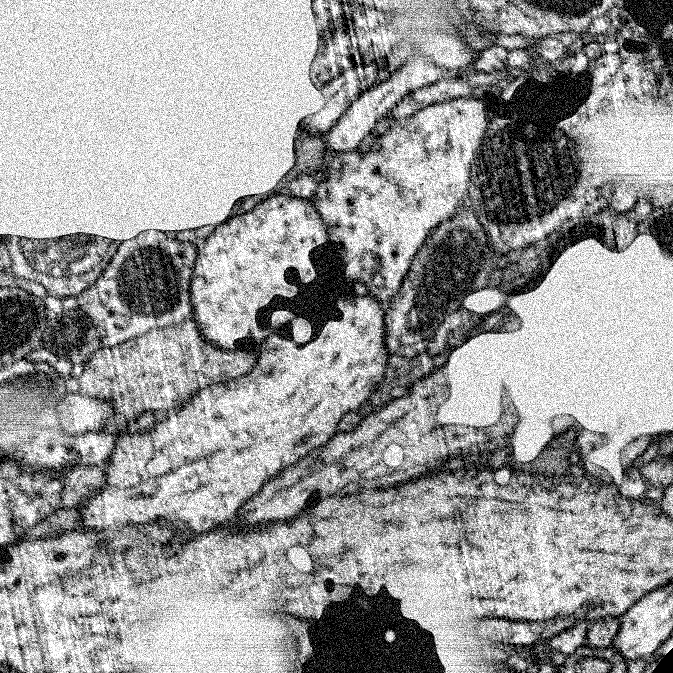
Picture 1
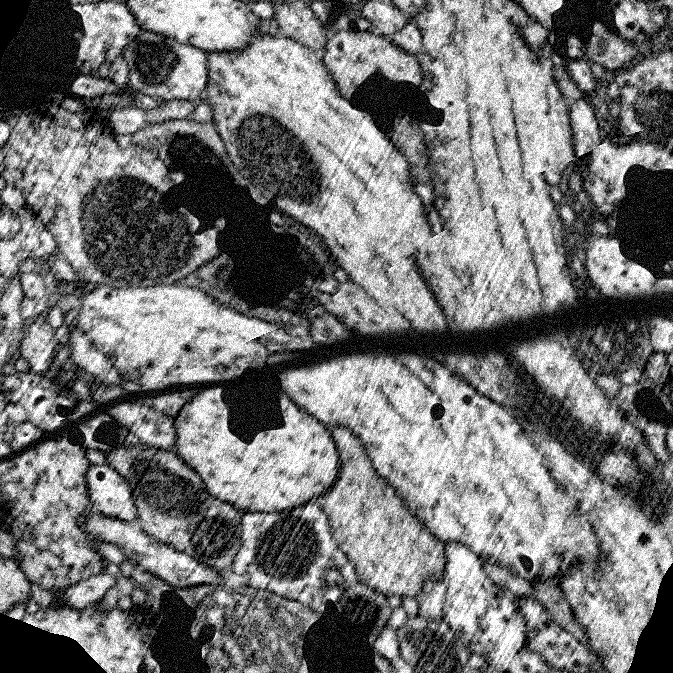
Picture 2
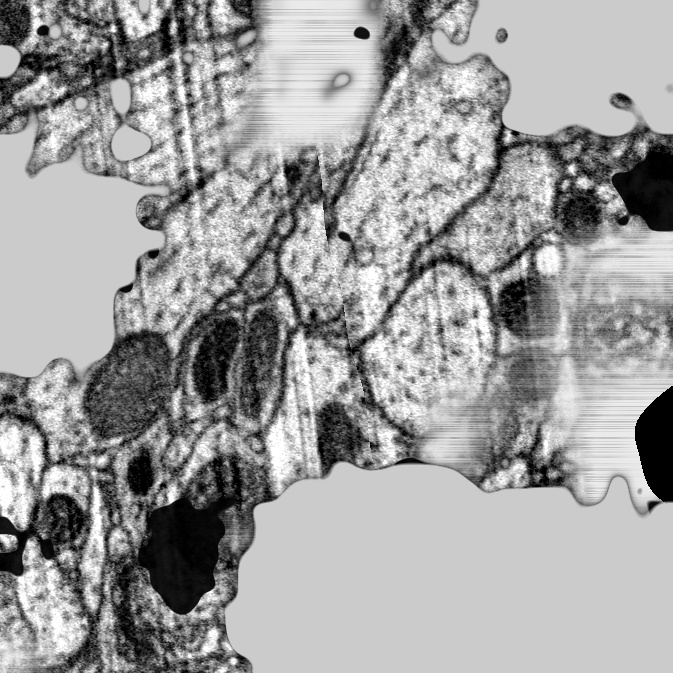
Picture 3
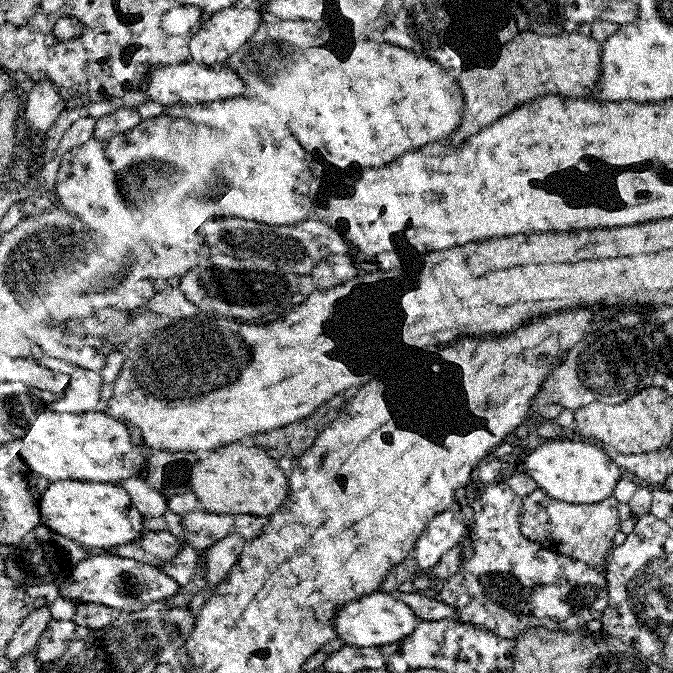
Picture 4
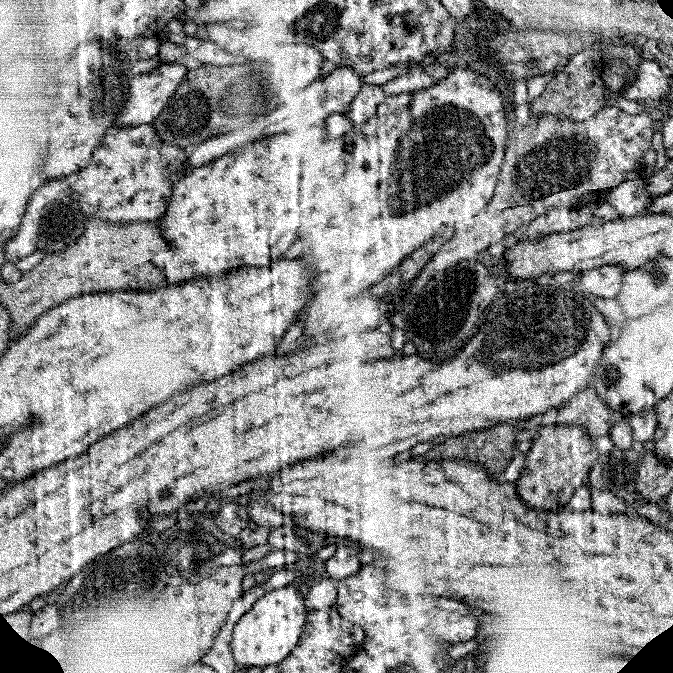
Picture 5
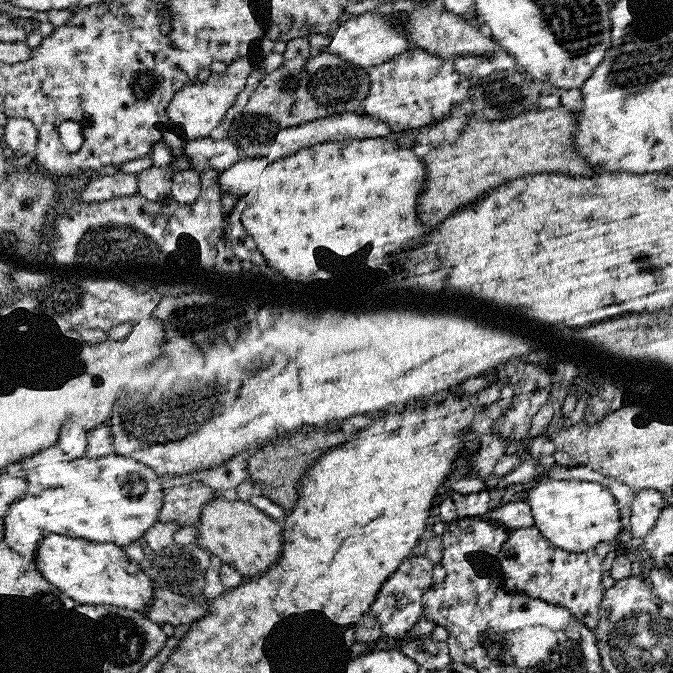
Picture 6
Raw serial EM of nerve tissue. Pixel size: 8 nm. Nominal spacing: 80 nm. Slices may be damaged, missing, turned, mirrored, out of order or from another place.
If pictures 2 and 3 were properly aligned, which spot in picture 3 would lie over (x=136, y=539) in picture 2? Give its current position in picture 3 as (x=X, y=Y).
(x=542, y=461)

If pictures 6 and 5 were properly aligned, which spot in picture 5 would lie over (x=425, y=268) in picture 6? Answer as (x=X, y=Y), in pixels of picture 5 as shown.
(x=173, y=320)

